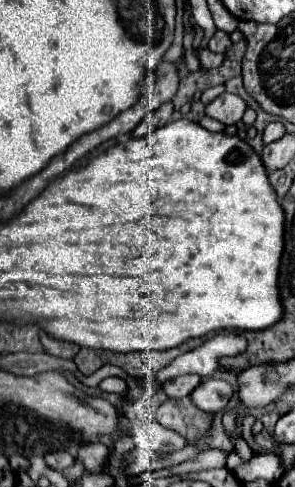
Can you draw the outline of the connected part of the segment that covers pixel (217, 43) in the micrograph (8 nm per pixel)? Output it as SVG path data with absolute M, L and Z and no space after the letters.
M215 31L215 35L209 39L207 43L207 49L211 53L225 53L231 49L231 41L229 41L229 35L223 33L223 31Z

